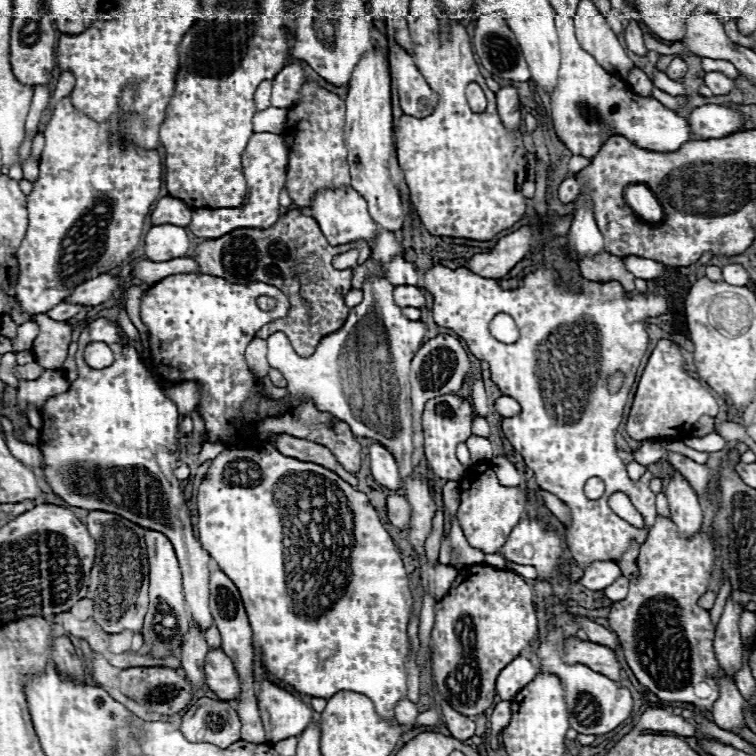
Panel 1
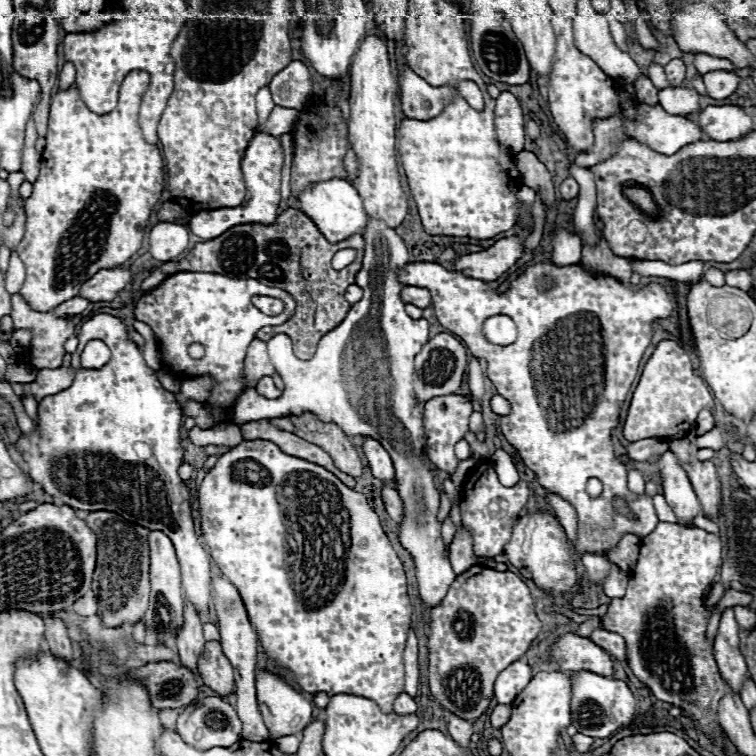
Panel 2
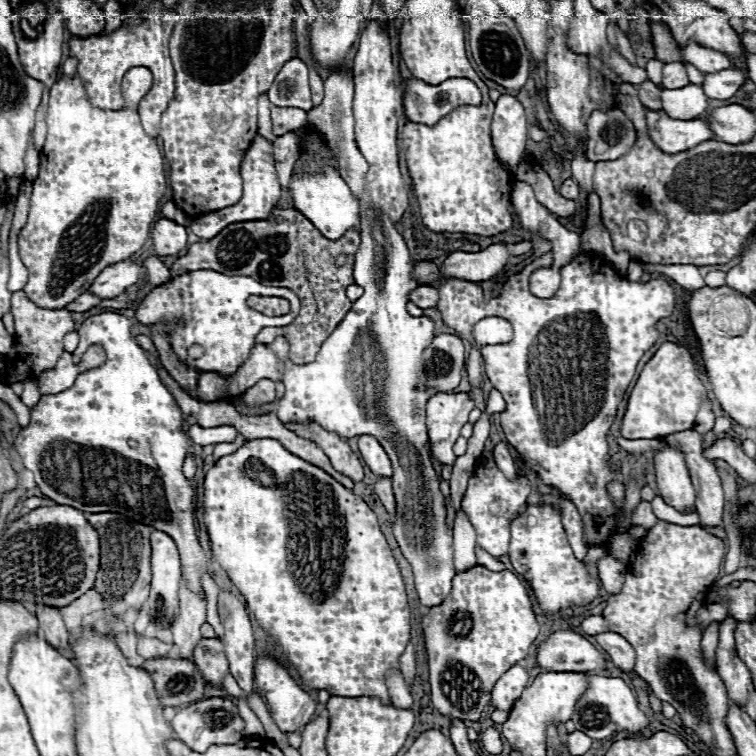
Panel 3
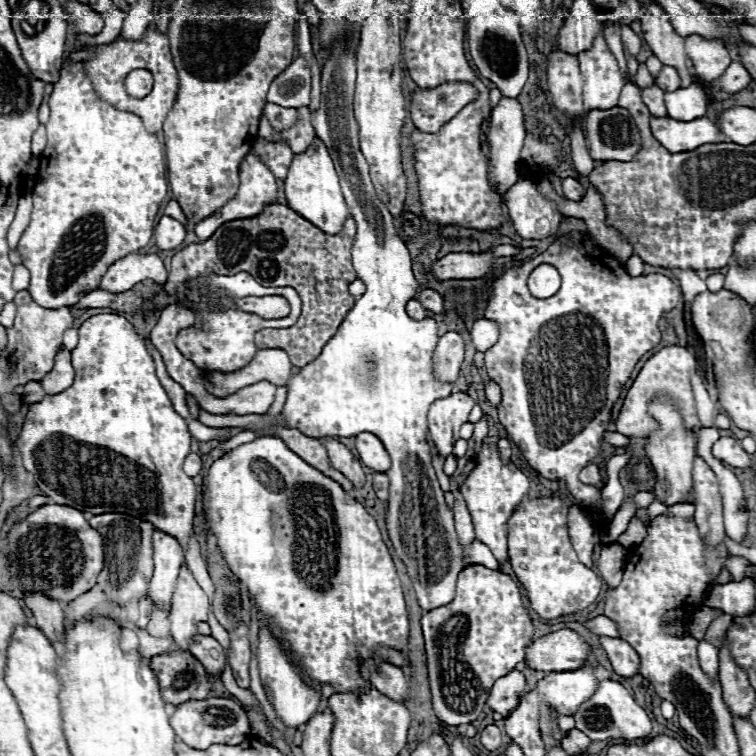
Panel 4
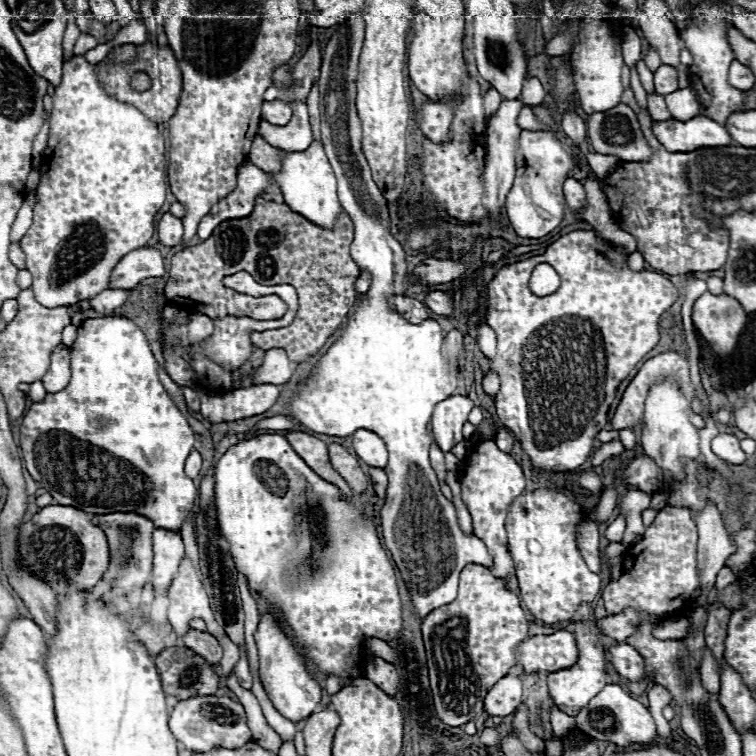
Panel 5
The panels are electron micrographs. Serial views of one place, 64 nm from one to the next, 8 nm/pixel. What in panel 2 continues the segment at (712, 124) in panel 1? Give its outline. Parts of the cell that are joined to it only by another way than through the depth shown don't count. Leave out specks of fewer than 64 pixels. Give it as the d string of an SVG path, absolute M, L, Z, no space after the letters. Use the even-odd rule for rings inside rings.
M706 106L702 108L698 114L694 114L694 122L700 124L700 130L718 142L726 142L726 140L736 140L740 136L746 136L748 132L752 132L752 118L740 108L740 106Z

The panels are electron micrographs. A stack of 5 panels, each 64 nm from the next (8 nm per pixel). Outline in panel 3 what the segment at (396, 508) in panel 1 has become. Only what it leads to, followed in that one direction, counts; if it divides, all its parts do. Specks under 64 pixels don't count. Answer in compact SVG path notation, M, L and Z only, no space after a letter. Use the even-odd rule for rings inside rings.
M378 478L376 486L374 486L376 494L380 496L384 508L388 510L390 516L396 516L396 498L394 498L394 492L392 492L392 482L390 478Z

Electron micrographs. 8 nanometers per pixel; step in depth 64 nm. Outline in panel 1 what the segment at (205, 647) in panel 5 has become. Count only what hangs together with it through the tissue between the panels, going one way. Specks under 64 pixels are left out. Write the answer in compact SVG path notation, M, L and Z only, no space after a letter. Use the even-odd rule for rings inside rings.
M212 648L206 656L206 684L220 700L240 700L240 676L232 664L232 660L220 650Z

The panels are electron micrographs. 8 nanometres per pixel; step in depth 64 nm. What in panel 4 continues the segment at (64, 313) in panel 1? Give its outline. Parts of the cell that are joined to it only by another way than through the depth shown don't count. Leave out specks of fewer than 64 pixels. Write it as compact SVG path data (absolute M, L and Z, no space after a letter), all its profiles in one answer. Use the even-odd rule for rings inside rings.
M96 290L96 292L90 292L88 296L82 296L80 302L72 308L108 308L108 304L116 298L116 294L110 294L110 292L104 292L104 290Z

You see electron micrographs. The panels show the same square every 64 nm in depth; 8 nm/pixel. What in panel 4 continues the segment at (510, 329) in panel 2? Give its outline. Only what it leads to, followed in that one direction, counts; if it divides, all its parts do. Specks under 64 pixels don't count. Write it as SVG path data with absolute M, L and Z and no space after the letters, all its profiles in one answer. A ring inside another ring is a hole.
M486 318L476 320L474 326L472 326L472 330L470 330L470 334L472 334L472 342L474 342L476 352L484 352L484 350L488 350L490 346L496 344L499 338L496 322L486 320Z

